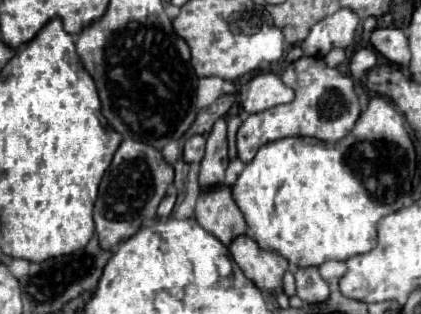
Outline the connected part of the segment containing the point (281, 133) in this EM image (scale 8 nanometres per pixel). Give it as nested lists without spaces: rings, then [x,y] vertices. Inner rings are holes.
[[[301,56],[283,72],[281,78],[295,90],[295,100],[265,110],[261,114],[247,116],[247,120],[237,130],[237,154],[243,164],[251,162],[263,144],[287,136],[311,136],[325,142],[337,142],[351,132],[362,112],[360,101],[353,90],[353,80],[349,76],[343,76],[335,68],[329,68],[323,58]],[[301,74],[309,74],[311,82],[303,86],[299,82]]]

